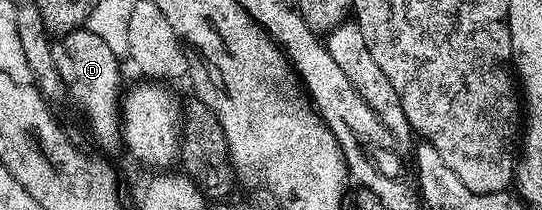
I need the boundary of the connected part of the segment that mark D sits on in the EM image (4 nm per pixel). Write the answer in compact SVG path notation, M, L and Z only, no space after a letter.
M88 27L73 29L70 33L60 34L52 42L55 67L66 85L68 100L74 101L85 112L85 121L97 141L113 149L122 144L121 136L121 65L117 62L114 46L109 45Z

